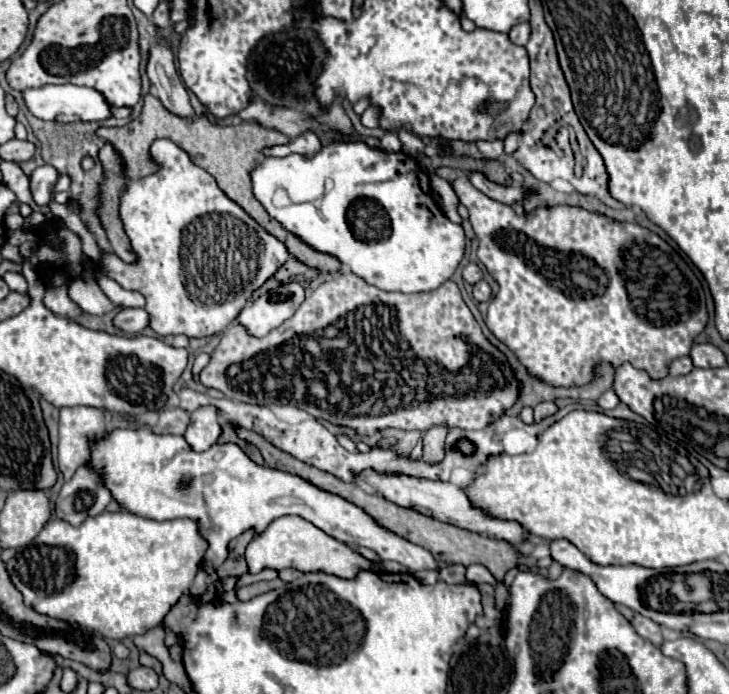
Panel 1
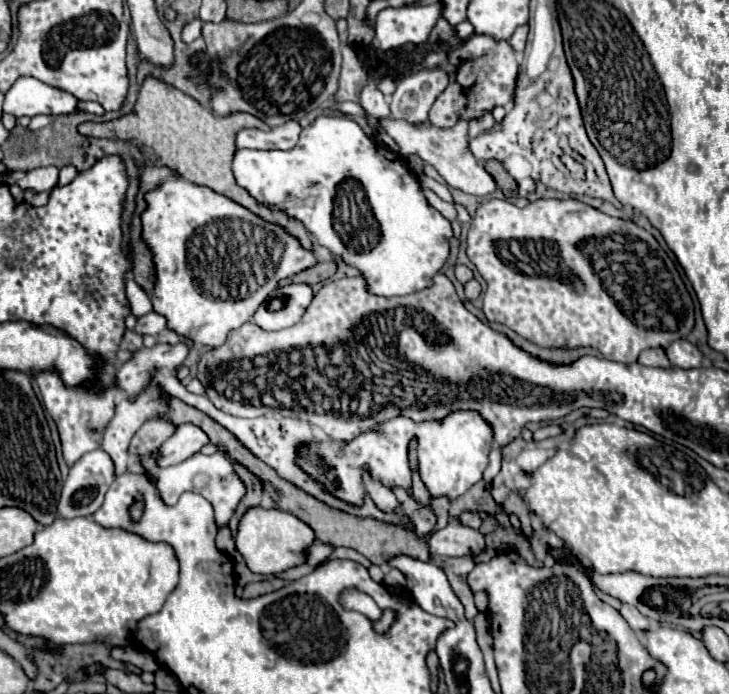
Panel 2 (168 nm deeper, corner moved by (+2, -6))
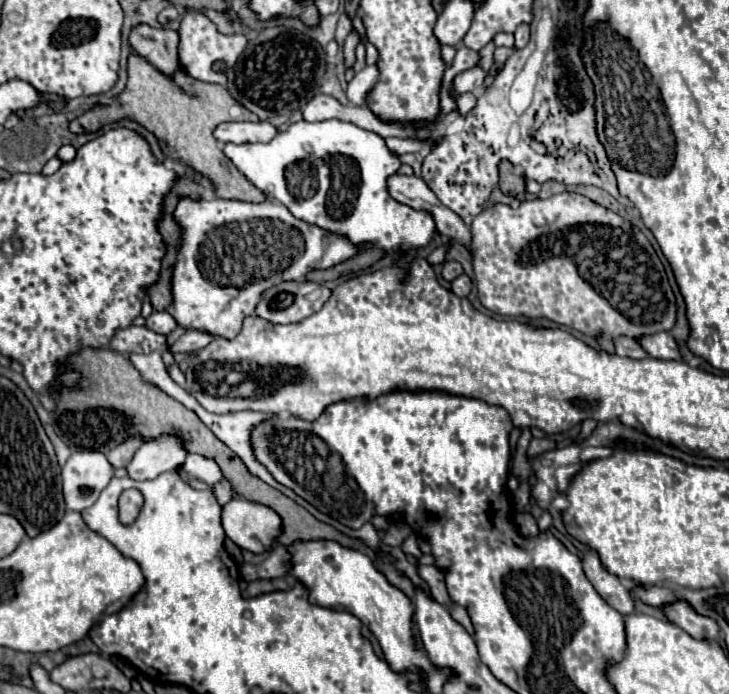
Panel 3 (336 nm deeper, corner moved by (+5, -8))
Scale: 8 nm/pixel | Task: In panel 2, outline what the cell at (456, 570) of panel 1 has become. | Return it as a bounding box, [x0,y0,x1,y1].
[440,555,478,621]

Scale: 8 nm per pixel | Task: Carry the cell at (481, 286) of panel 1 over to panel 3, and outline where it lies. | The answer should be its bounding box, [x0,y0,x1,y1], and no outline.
[451,275,471,297]

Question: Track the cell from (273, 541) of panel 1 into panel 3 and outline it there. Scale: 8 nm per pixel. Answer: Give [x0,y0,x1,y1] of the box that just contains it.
[221,499,281,555]

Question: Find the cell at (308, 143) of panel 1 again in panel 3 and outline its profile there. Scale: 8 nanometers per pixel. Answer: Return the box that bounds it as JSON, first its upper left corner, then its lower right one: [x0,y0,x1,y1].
[215,121,279,143]

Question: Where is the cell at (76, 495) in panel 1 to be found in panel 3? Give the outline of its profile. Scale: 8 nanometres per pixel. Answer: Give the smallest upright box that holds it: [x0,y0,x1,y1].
[61,449,115,511]

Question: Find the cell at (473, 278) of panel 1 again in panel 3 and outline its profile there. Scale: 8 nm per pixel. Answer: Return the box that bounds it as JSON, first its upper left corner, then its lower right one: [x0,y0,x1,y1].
[443,261,463,281]

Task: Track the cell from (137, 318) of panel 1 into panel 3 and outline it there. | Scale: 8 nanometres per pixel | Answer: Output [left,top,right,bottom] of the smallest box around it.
[145,311,177,335]

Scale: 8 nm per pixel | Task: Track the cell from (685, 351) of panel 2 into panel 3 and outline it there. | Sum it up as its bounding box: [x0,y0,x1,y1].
[639,333,681,359]

